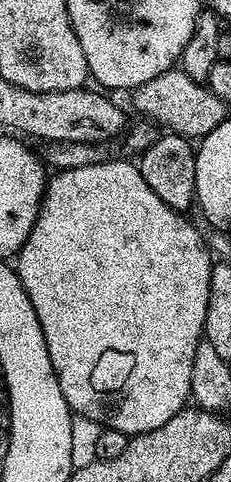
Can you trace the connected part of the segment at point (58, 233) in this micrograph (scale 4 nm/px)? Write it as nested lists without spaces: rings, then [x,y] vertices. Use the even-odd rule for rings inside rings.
[[[119,159],[112,163],[100,161],[97,165],[85,165],[85,169],[55,171],[48,178],[43,202],[39,204],[39,216],[17,256],[19,280],[25,293],[29,293],[29,301],[33,301],[37,321],[41,321],[41,331],[45,333],[45,345],[49,349],[49,361],[53,361],[55,376],[65,401],[76,416],[84,415],[99,423],[100,428],[116,427],[121,433],[134,437],[165,425],[165,421],[188,406],[191,399],[193,353],[204,338],[203,322],[205,309],[209,305],[209,277],[213,256],[207,252],[198,229],[187,218],[186,214],[165,205],[165,201],[161,201],[161,197],[157,197],[157,193],[145,185],[145,177],[141,177],[134,162],[122,163]]]

